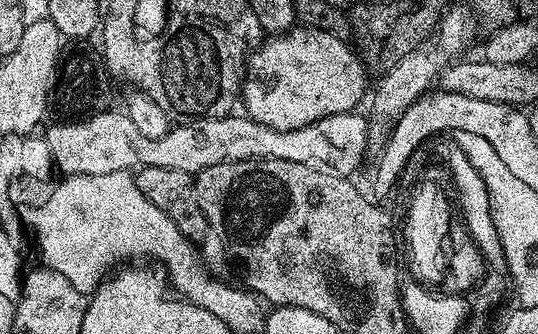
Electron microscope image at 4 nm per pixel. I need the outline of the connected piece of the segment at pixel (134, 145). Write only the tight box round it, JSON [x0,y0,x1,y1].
[45,109,369,177]

